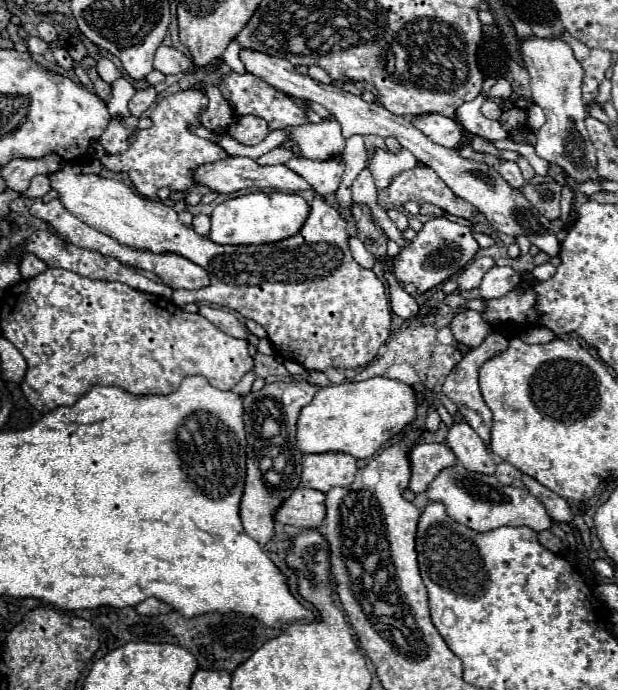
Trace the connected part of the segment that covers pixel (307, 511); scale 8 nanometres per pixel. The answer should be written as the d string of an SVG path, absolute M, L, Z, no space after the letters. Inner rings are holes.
M297 488L275 514L277 522L291 524L297 528L319 528L323 518L325 518L325 494L307 488Z

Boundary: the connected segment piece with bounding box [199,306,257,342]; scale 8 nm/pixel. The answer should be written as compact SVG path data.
M201 306L199 308L199 314L205 316L209 322L213 322L217 328L221 328L225 334L229 336L235 336L235 338L247 338L251 342L257 342L253 338L253 334L247 332L247 328L237 320L235 314L231 314L229 310L223 310L223 308L211 308L211 306Z

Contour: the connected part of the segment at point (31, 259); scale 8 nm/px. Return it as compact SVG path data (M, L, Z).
M25 254L23 260L21 260L21 264L19 264L19 268L21 268L23 278L29 280L29 278L35 278L37 274L45 272L47 270L47 264L43 260L39 260L37 256L33 256L33 254Z

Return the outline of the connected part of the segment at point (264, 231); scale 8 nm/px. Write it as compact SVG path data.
M253 192L215 206L211 214L211 234L215 244L273 244L291 238L301 230L309 216L309 204L299 194L287 192Z

